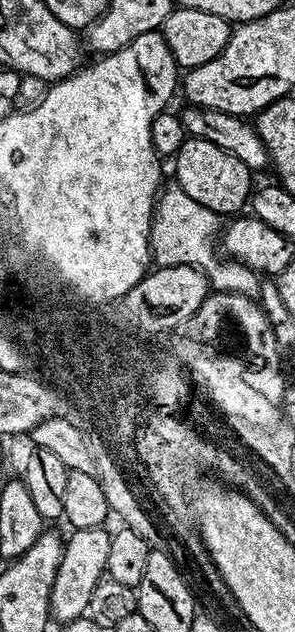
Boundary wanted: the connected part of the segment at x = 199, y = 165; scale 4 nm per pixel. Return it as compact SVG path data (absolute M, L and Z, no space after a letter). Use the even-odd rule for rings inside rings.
M186 138L184 145L178 149L175 162L177 162L176 186L199 201L199 205L207 205L219 217L233 217L238 214L241 206L248 204L251 192L254 190L254 176L249 167L239 161L239 157L231 157L231 153L223 153L219 145L211 145L211 141ZM253 178L253 179L252 179Z

